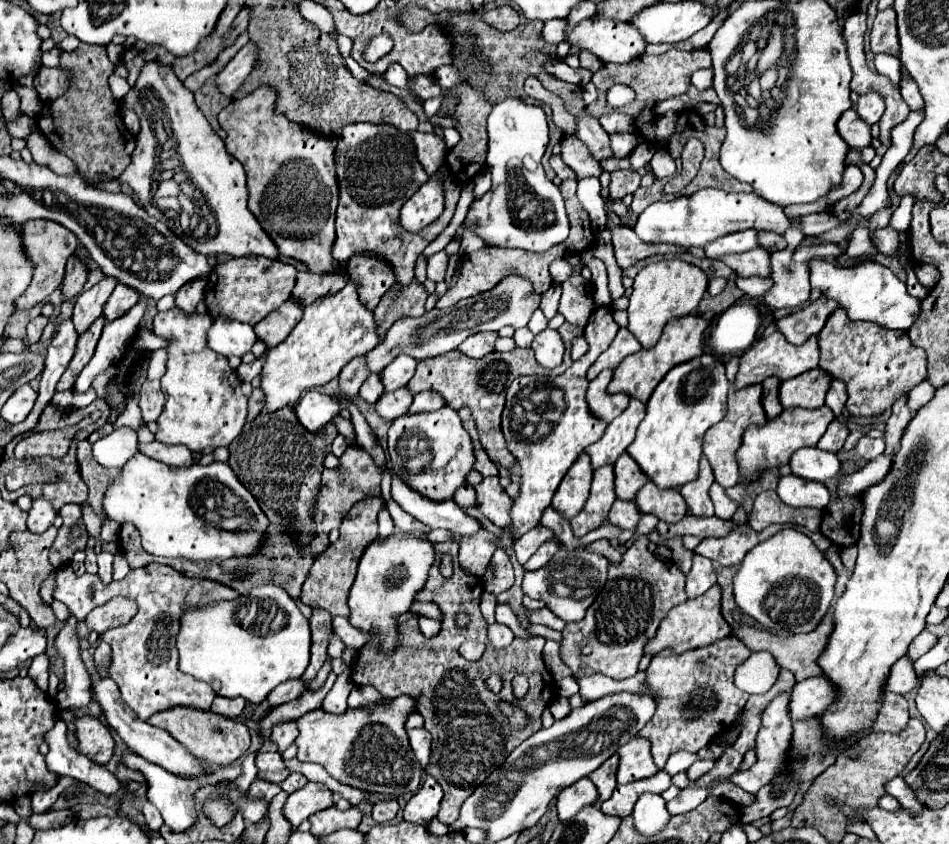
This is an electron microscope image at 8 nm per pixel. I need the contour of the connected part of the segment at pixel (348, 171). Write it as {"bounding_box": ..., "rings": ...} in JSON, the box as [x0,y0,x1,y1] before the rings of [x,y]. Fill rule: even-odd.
{"bounding_box":[332,123,444,285],"rings":[[[354,123],[346,125],[338,137],[336,149],[340,205],[336,215],[336,239],[332,255],[338,263],[346,263],[354,253],[376,253],[384,257],[396,273],[396,281],[408,285],[414,277],[416,257],[444,229],[424,229],[416,235],[400,227],[400,209],[428,179],[416,159],[414,143],[408,133],[400,133],[392,125]],[[352,193],[360,193],[356,199]]]}

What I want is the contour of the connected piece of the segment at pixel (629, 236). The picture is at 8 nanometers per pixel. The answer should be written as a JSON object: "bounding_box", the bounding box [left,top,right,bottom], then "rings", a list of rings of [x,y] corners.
{"bounding_box":[606,213,704,269],"rings":[[[608,213],[608,223],[606,223],[606,231],[612,233],[612,243],[614,243],[614,253],[616,253],[616,261],[622,269],[634,265],[640,259],[646,259],[650,255],[656,253],[682,253],[682,251],[690,251],[694,257],[704,257],[704,251],[700,247],[680,247],[680,245],[668,245],[668,243],[644,243],[636,237],[636,233],[620,223],[620,217],[616,213]]]}

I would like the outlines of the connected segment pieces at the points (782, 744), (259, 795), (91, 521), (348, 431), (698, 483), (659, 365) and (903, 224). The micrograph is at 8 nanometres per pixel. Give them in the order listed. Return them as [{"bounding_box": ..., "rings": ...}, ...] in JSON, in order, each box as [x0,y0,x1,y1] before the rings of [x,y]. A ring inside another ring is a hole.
[{"bounding_box":[730,691,792,793],"rings":[[[782,691],[780,695],[776,695],[776,699],[772,699],[772,703],[762,713],[762,727],[760,727],[758,737],[756,737],[756,757],[758,757],[756,765],[752,765],[748,771],[734,773],[730,777],[730,781],[738,783],[748,793],[758,793],[758,789],[764,783],[770,783],[770,779],[776,773],[782,773],[782,769],[784,769],[786,751],[788,751],[790,737],[792,737],[792,721],[788,717],[788,697],[790,697],[790,691]]]},{"bounding_box":[248,779,282,801],"rings":[[[256,779],[250,789],[248,789],[248,797],[250,799],[264,799],[264,801],[272,801],[274,795],[278,795],[282,789],[280,785],[274,785],[274,783],[268,783],[268,781],[260,781]]]},{"bounding_box":[82,503,100,541],"rings":[[[82,503],[82,517],[84,517],[84,523],[86,523],[86,529],[90,533],[90,537],[94,537],[96,541],[100,541],[100,523],[98,523],[98,517],[94,517],[88,509],[88,503]]]},{"bounding_box":[332,415,354,445],"rings":[[[336,415],[336,419],[332,419],[332,423],[346,437],[346,443],[348,445],[354,445],[354,427],[352,427],[352,421],[350,419],[344,419],[342,415]]]},{"bounding_box":[680,457,714,515],"rings":[[[706,457],[700,459],[700,475],[692,481],[680,487],[682,497],[688,503],[688,513],[692,515],[714,515],[714,505],[710,501],[708,489],[714,483],[714,473]]]},{"bounding_box":[608,313,708,403],"rings":[[[692,313],[692,315],[684,315],[680,319],[670,319],[664,327],[664,333],[660,337],[660,341],[652,347],[652,349],[640,349],[638,353],[628,355],[628,359],[624,359],[616,369],[614,369],[614,377],[612,383],[608,385],[610,393],[618,393],[618,391],[626,391],[632,397],[640,399],[646,403],[646,399],[652,395],[652,391],[656,389],[656,385],[660,383],[660,379],[678,363],[682,361],[690,361],[698,355],[704,353],[704,331],[708,329],[708,321],[700,315],[700,313]]]},{"bounding_box":[889,194,915,231],"rings":[[[906,194],[901,197],[898,209],[895,209],[889,226],[896,231],[908,231],[908,223],[911,221],[912,208],[915,203],[914,198]]]}]

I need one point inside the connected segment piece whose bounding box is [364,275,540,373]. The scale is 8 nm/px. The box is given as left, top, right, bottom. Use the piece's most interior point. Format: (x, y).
(511, 302)

